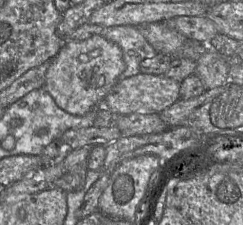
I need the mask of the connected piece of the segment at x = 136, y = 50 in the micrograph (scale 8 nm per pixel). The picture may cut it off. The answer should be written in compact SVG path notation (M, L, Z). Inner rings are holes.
M118 25L107 27L105 37L119 45L123 52L125 69L119 77L123 80L140 72L141 62L155 57L159 52L151 46L140 31L140 27Z

